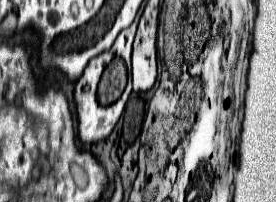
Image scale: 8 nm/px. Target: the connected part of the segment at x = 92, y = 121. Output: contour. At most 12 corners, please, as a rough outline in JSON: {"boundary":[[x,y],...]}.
{"boundary":[[75,90],[81,142],[105,140],[121,116]]}

